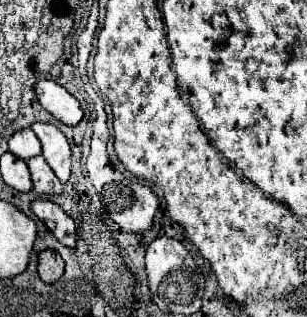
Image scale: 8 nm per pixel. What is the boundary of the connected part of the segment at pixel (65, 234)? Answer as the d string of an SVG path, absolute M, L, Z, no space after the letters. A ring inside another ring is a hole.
M35 201L31 205L31 209L65 247L71 247L71 249L75 247L75 243L77 243L75 221L59 205L55 205L51 201Z

